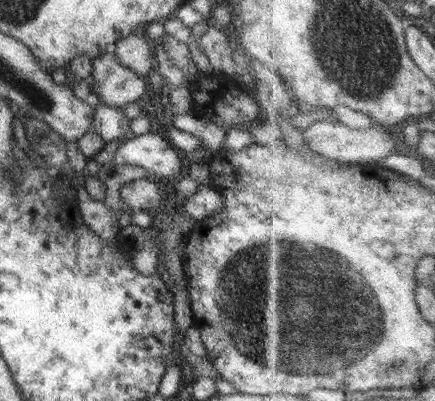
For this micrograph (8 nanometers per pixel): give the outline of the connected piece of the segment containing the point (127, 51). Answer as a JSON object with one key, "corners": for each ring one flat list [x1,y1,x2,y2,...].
{"corners":[[129,34,129,37,116,41,114,53,117,60,123,66,133,70,137,75,148,75,151,67,155,65,155,54,153,54,153,42,155,39,141,35,137,37]]}

